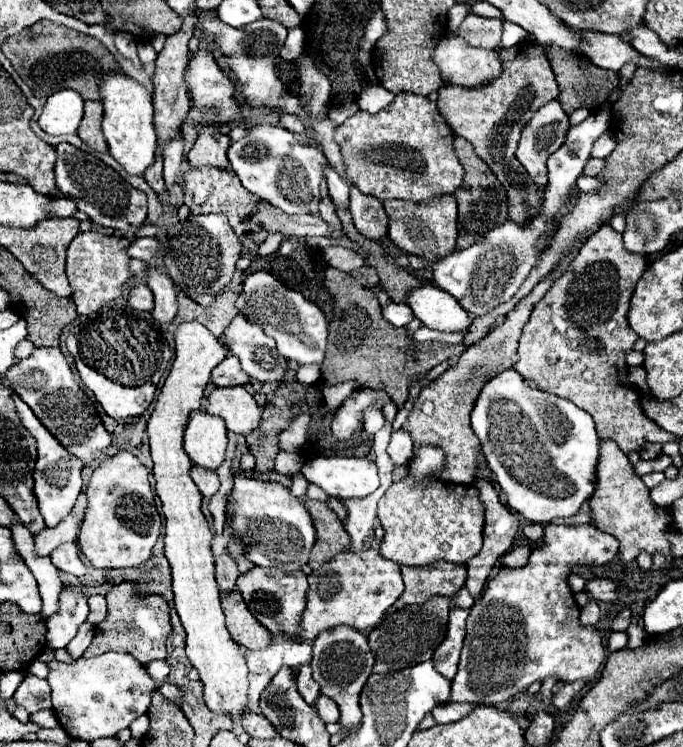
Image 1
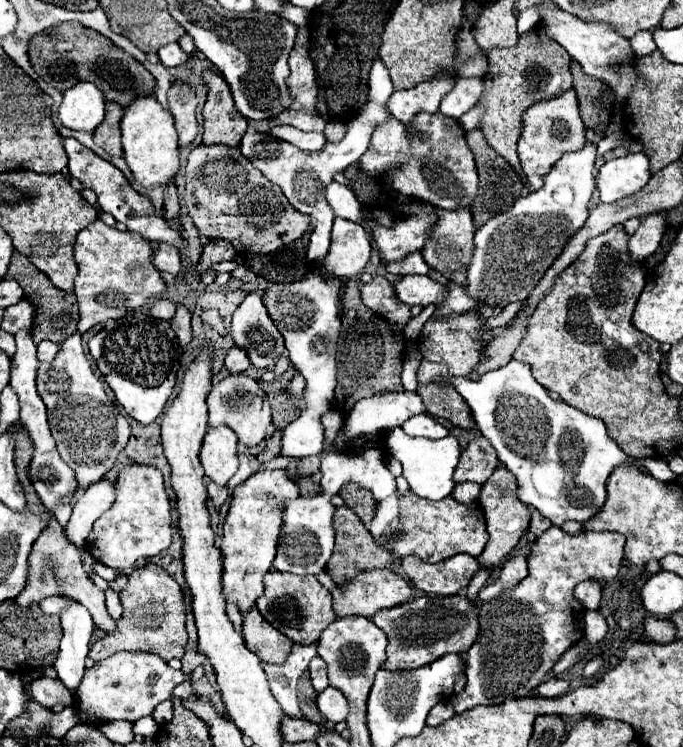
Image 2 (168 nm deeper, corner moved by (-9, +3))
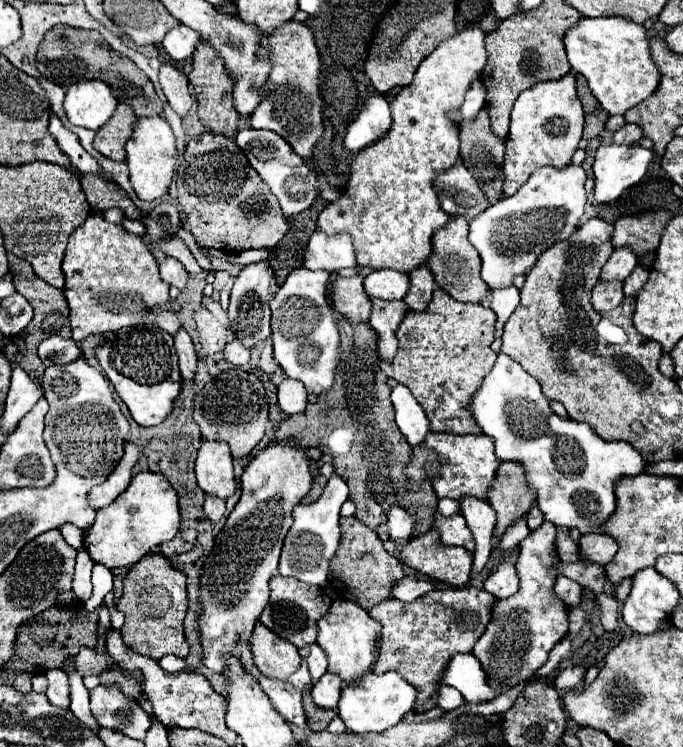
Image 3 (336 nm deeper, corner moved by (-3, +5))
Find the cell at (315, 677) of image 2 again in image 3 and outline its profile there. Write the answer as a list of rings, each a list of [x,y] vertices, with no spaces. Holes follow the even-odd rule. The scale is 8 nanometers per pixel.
[[[311,644],[309,648],[309,656],[305,658],[313,676],[313,682],[317,682],[325,672],[327,672],[327,656],[325,652],[319,648],[319,644]]]

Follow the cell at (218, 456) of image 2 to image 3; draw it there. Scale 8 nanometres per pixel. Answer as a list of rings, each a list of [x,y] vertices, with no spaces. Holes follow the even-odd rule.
[[[203,440],[195,460],[195,474],[197,484],[205,494],[223,500],[235,494],[237,484],[233,474],[233,458],[225,442]]]

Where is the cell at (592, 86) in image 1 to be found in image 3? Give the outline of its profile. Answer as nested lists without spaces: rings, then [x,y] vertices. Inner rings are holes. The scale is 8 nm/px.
[[[577,74],[577,94],[579,94],[579,100],[581,100],[583,110],[585,110],[585,132],[583,132],[583,138],[591,140],[591,138],[601,136],[601,132],[605,130],[605,122],[607,122],[609,114],[601,108],[601,104],[597,104],[595,96],[591,94],[591,90],[585,84],[585,78],[581,74]]]

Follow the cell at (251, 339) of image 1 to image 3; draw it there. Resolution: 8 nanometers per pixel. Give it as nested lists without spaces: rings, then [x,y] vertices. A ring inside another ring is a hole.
[[[255,262],[243,266],[243,270],[237,274],[235,284],[229,294],[229,320],[235,336],[243,342],[243,346],[253,348],[259,342],[265,342],[271,336],[269,330],[269,320],[271,320],[271,310],[269,310],[269,300],[273,298],[279,289],[275,272],[269,262]]]

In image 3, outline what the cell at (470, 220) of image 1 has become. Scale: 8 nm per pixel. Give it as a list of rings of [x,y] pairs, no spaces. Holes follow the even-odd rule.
[[[479,112],[473,120],[461,124],[461,160],[463,160],[465,168],[477,178],[481,190],[485,192],[485,196],[489,198],[491,204],[501,200],[503,152],[505,152],[503,140],[499,140],[499,136],[493,134],[493,130],[489,126],[489,114],[487,112]]]

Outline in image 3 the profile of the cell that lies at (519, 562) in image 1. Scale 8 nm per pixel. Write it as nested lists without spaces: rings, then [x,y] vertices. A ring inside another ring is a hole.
[[[503,562],[495,574],[491,574],[485,582],[485,590],[495,598],[509,598],[519,590],[519,580],[515,566],[511,562]]]

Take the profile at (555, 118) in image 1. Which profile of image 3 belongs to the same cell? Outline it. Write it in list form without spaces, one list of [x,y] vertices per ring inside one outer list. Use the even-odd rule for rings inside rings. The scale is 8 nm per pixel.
[[[569,72],[561,80],[537,82],[519,94],[511,110],[511,128],[505,140],[505,184],[503,196],[515,194],[527,178],[541,166],[563,168],[571,162],[583,134],[583,108],[575,92],[575,76]]]

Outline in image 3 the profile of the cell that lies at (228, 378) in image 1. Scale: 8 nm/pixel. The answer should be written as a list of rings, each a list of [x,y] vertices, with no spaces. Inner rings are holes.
[[[237,338],[225,346],[223,354],[225,354],[225,360],[233,366],[243,366],[249,362],[249,348],[245,348]]]

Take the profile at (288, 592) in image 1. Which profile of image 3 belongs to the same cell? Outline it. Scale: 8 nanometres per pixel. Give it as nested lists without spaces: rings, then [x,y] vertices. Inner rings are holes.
[[[279,574],[271,578],[269,586],[271,586],[271,598],[269,598],[267,608],[261,614],[261,624],[267,626],[277,636],[295,644],[297,648],[313,644],[317,640],[317,620],[321,616],[325,616],[325,612],[329,610],[331,598],[327,604],[327,596],[321,588],[303,584],[303,582],[293,580],[293,578],[283,578]]]

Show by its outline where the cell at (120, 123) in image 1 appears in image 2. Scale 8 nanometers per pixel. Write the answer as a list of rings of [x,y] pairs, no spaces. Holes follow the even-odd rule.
[[[139,96],[131,106],[125,106],[121,118],[123,158],[129,164],[135,180],[143,186],[165,186],[179,168],[179,144],[169,110],[157,102],[155,96]]]

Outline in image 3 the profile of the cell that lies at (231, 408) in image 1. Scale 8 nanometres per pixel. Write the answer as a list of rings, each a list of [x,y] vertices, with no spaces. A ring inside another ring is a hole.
[[[229,368],[205,384],[205,388],[197,394],[193,420],[199,426],[203,440],[227,442],[233,458],[245,458],[265,436],[269,426],[267,410],[269,406],[261,380],[241,368]]]

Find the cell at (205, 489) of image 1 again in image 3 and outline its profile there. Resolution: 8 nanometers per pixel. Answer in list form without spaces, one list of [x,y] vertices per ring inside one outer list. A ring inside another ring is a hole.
[[[207,496],[203,508],[205,508],[207,518],[209,518],[213,524],[217,524],[217,522],[223,518],[223,514],[225,514],[225,500],[215,498],[215,496]]]

